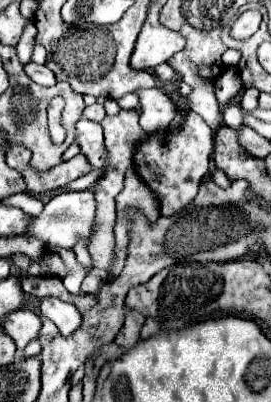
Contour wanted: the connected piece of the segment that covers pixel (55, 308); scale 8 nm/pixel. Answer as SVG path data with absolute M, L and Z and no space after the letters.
M41 299L41 313L51 319L63 337L69 337L81 327L81 313L77 311L75 305L69 305L61 299Z

